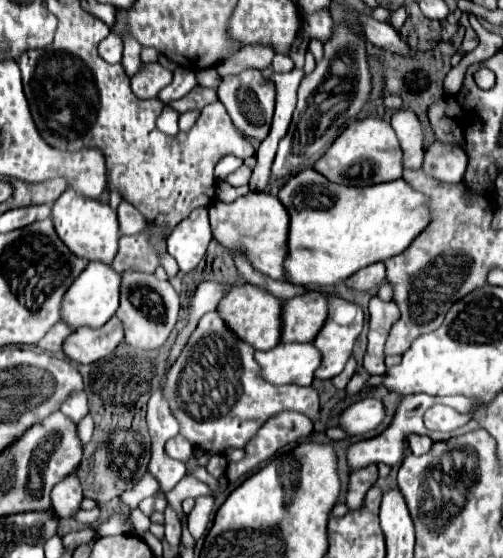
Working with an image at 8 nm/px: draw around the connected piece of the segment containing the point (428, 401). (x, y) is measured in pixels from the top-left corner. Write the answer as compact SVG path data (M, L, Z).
M412 394L412 398L402 398L402 402L400 402L400 406L398 406L398 412L396 412L396 416L394 416L394 422L392 422L380 436L372 438L372 440L356 442L356 444L352 444L352 446L348 448L348 464L350 464L350 468L352 468L352 470L358 470L358 468L362 468L362 466L366 466L366 464L372 464L372 462L376 462L376 464L382 462L382 464L388 464L388 466L394 466L394 464L402 462L402 456L404 456L404 454L402 454L402 442L404 442L410 434L430 436L434 442L438 442L438 440L448 440L448 438L444 438L444 434L440 434L440 432L430 434L430 430L424 428L422 416L424 416L424 412L426 412L428 408L432 408L432 406L436 406L436 404L446 404L446 406L450 406L450 408L454 408L456 412L468 412L468 410L470 410L470 402L466 402L466 398L458 398L458 396L436 398L436 396L428 396L428 394Z

